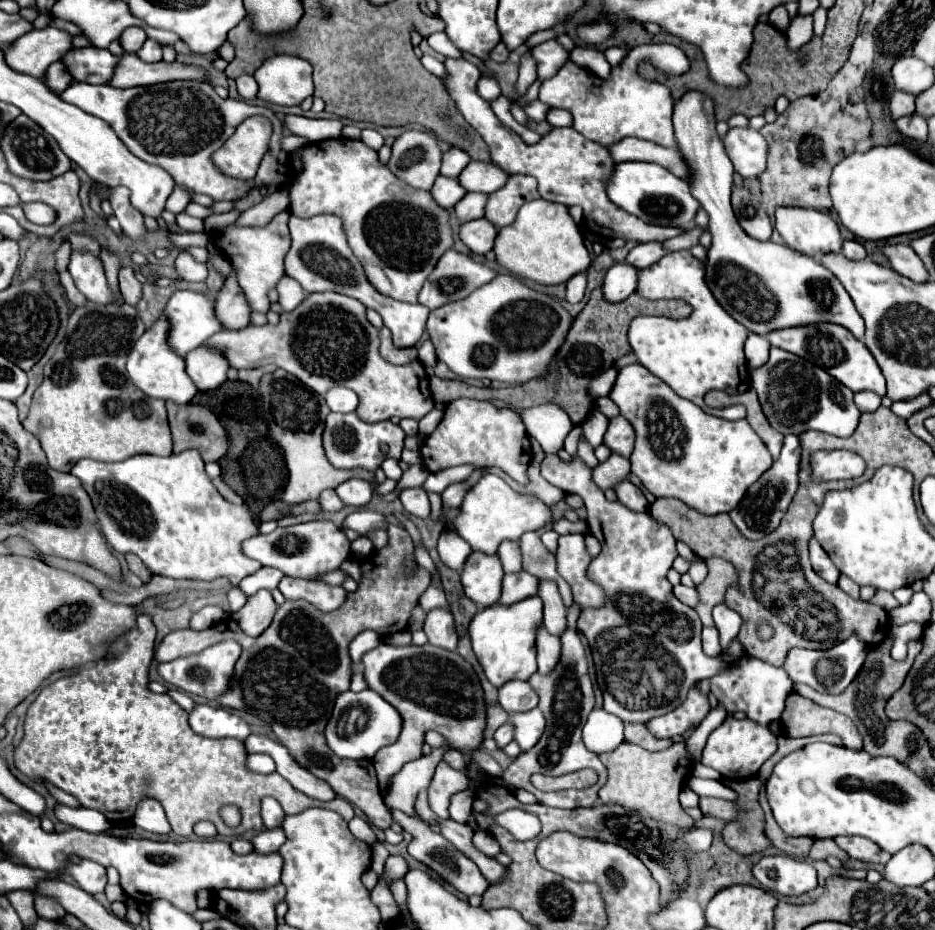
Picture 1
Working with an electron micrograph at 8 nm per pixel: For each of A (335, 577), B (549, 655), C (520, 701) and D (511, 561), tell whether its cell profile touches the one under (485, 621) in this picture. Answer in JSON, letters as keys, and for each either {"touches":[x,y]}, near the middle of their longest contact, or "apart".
{"A":"apart","B":{"touches":[535,647]},"C":{"touches":[511,681]},"D":"apart"}

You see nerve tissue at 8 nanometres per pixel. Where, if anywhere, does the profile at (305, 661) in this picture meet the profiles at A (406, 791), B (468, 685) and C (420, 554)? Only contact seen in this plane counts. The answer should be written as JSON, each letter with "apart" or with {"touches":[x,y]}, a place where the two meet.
{"A":{"touches":[384,802]},"B":{"touches":[377,781]},"C":{"touches":[426,570]}}

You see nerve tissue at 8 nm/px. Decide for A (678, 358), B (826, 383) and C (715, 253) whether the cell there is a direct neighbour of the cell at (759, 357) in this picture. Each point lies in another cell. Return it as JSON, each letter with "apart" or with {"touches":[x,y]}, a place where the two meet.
{"A":{"touches":[745,355]},"B":{"touches":[765,361]},"C":{"touches":[758,334]}}

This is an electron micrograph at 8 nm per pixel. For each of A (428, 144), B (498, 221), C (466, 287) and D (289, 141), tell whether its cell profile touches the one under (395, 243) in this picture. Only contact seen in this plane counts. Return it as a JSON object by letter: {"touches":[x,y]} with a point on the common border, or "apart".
{"A":{"touches":[403,181]},"B":"apart","C":{"touches":[430,273]},"D":{"touches":[300,147]}}

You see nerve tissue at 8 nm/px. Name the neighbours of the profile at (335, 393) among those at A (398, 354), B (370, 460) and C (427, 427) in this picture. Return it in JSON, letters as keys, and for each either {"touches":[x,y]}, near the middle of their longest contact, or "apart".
{"A":"apart","B":{"touches":[342,412]},"C":"apart"}

